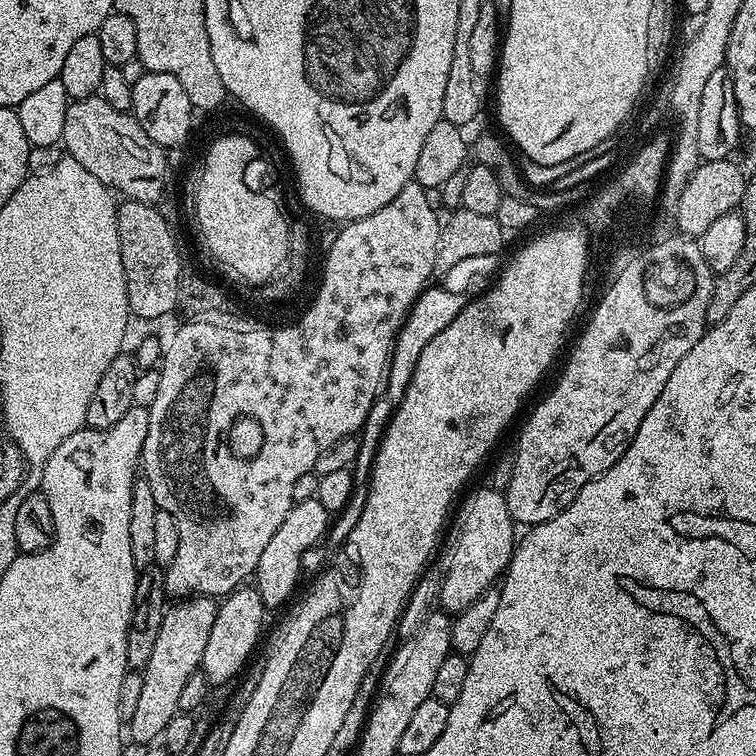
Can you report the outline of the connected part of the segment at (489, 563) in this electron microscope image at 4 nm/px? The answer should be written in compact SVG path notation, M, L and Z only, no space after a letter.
M492 486L470 492L459 501L461 512L452 532L452 553L440 580L439 607L449 614L466 610L466 606L503 577L518 543L518 528L508 509L505 493Z

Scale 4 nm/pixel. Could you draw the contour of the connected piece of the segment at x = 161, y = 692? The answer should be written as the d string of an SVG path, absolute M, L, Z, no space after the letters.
M193 596L181 599L167 609L165 617L162 618L162 626L159 627L158 638L155 639L154 651L142 671L142 694L139 695L138 706L134 716L126 720L126 732L127 735L129 732L132 742L148 746L159 741L167 730L167 724L180 712L179 698L182 688L202 665L202 654L206 654L206 641L210 639L210 630L214 627L217 607L217 601L213 597Z

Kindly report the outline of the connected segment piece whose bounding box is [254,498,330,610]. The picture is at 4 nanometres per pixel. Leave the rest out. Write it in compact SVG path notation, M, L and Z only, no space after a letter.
M315 498L298 500L293 504L290 514L286 514L282 526L270 538L266 550L262 550L262 558L258 558L258 566L254 573L254 586L262 598L265 609L280 608L292 596L296 583L300 580L300 567L304 564L304 555L315 546L319 540L325 539L330 528L330 514L322 502Z

